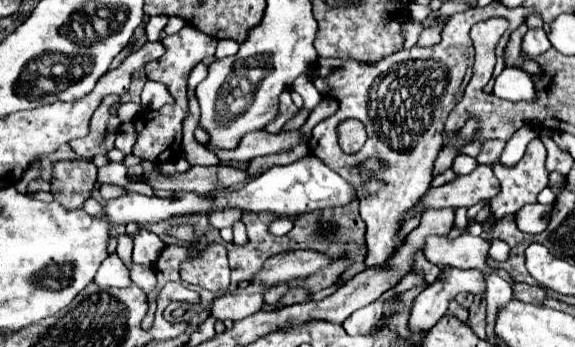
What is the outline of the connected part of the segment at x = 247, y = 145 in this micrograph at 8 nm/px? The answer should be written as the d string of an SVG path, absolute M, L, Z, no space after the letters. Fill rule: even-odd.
M255 131L255 133L247 133L239 147L237 149L231 149L231 151L223 151L223 149L213 149L209 145L205 145L209 151L213 151L219 161L241 161L241 163L249 163L251 159L255 157L261 157L261 155L271 155L271 153L279 153L279 151L285 151L285 149L291 149L299 143L305 143L305 141L299 141L299 131L291 131L291 133L277 133L277 135L269 135L269 133L263 133L263 131Z

